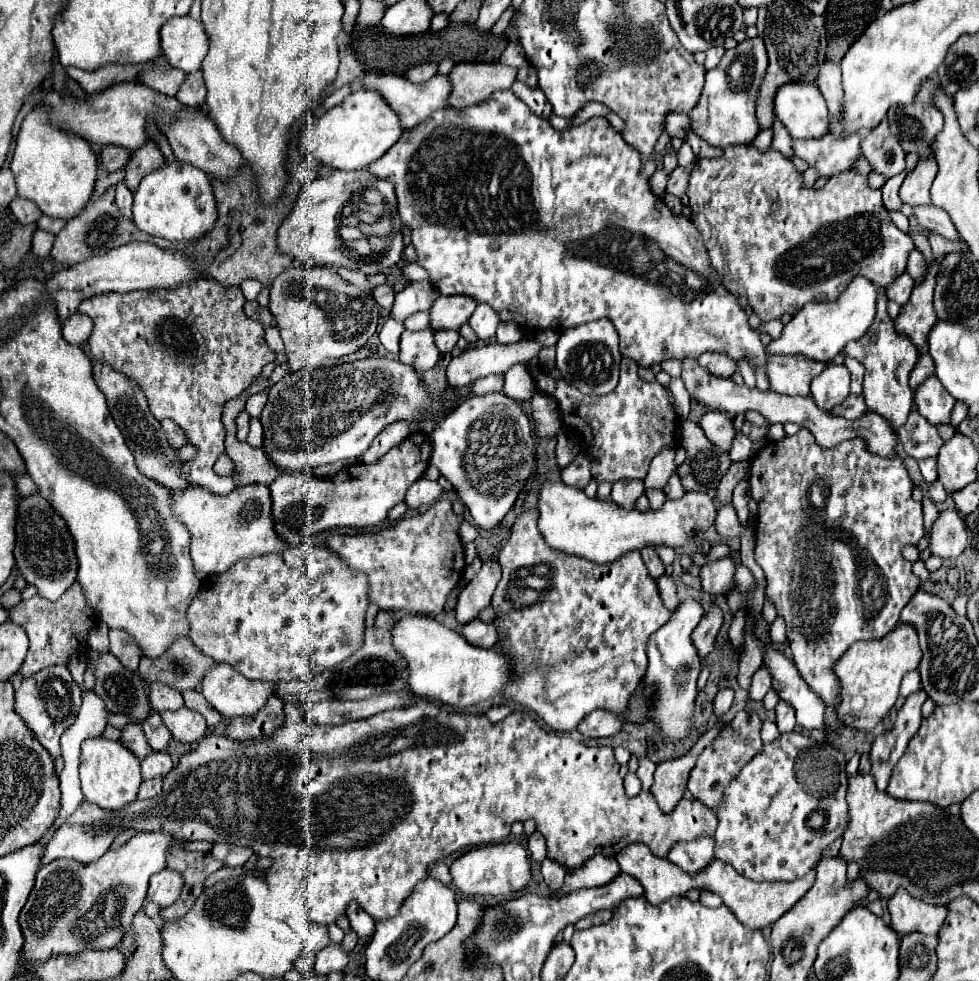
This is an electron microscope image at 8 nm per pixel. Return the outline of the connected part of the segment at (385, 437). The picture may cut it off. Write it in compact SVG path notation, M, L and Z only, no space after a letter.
M397 421L387 425L387 429L381 431L381 435L371 443L371 447L363 453L363 457L359 461L377 461L381 455L385 455L393 445L401 443L411 431L411 425L407 421Z

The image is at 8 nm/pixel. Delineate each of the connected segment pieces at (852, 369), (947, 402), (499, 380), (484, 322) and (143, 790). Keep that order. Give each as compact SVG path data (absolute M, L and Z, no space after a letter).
M845 355L845 363L843 363L847 369L849 369L849 373L851 373L851 393L853 395L861 395L861 385L863 385L863 375L865 375L865 367L857 361L857 359L853 359L853 357L849 357L849 355Z
M929 377L915 393L915 401L919 407L919 413L933 425L949 423L949 415L953 409L953 395L949 395L947 389L943 389L941 381L937 377Z
M493 374L477 380L472 387L472 394L501 392L504 386L504 374Z
M481 303L475 309L473 317L469 319L469 325L473 327L478 339L488 340L495 336L495 329L499 325L499 317L497 317L497 313L493 313L493 309L489 309L489 305Z
M153 777L149 781L143 781L137 793L137 799L145 801L145 799L153 799L161 793L161 785L163 785L163 777Z

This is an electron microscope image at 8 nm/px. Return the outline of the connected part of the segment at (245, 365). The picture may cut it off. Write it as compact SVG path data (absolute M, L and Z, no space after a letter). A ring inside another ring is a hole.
M199 279L193 285L171 291L155 289L93 295L79 305L79 313L85 313L93 319L93 331L87 339L91 359L101 361L137 381L149 401L151 413L159 421L167 417L173 419L187 433L189 443L193 443L199 453L185 465L185 473L193 483L205 487L213 495L227 495L235 489L231 477L219 477L213 471L213 463L225 451L225 429L221 425L223 405L231 399L237 399L259 377L261 369L275 361L275 353L267 349L263 325L243 313L243 303L245 297L239 287L227 287L215 279ZM191 341L195 341L197 349L193 349L193 355L187 357Z

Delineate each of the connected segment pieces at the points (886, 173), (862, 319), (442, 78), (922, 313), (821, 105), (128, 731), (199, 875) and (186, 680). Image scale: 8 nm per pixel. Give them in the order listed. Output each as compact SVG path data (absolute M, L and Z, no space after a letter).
M883 119L863 141L861 151L871 167L885 179L905 171L905 153L897 143L897 137L889 133L889 123Z
M855 277L849 287L839 295L837 301L833 303L809 303L803 309L799 309L797 315L785 325L783 333L779 339L773 339L765 349L767 353L779 353L779 355L805 355L813 361L823 361L829 363L835 359L837 353L845 349L849 341L861 339L877 313L877 297L879 297L879 287L865 279L865 277Z
M373 73L365 75L363 87L369 89L377 89L391 105L391 109L395 109L395 113L401 117L401 125L405 125L405 129L411 129L413 125L419 125L421 121L429 119L431 113L435 113L437 109L445 109L449 107L449 93L451 93L451 79L449 75L435 75L425 83L411 83L405 77L397 77L397 75L387 75L387 77L377 77Z
M933 263L929 275L921 285L913 289L913 297L909 299L909 305L901 307L897 319L893 321L895 331L917 347L919 355L927 353L927 337L933 325L937 323L935 309L933 309L933 287L935 287L935 275L937 275L937 263Z
M813 83L783 85L775 97L775 117L793 139L811 139L829 133L827 105Z
M129 723L125 729L121 729L121 739L119 739L135 757L143 759L147 757L153 749L147 745L145 735L137 723Z
M177 845L177 849L173 849L169 857L169 869L183 875L185 887L181 891L181 897L169 909L161 911L161 919L175 921L177 917L183 917L203 891L203 881L221 867L221 861L217 861L211 853L191 853Z
M177 641L177 645L173 645L165 657L141 657L137 673L147 683L157 681L177 691L185 691L197 689L197 683L201 683L209 665L213 665L213 659L197 651L191 641Z

